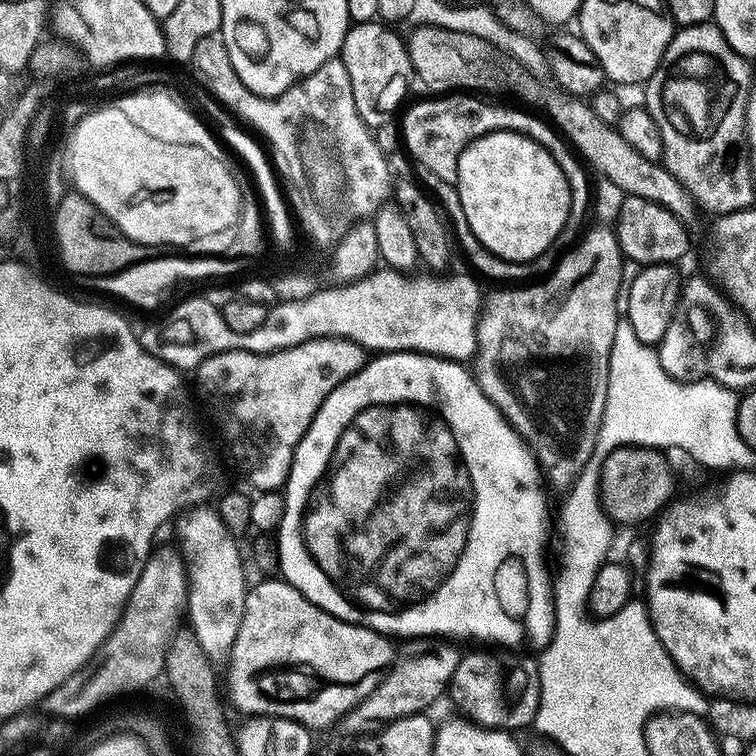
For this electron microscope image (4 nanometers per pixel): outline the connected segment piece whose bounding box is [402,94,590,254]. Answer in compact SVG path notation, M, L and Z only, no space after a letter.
M440 94L428 99L432 100L418 101L405 114L404 122L402 121L402 144L407 155L420 168L422 166L428 172L455 174L458 170L458 158L462 154L462 150L466 150L466 146L470 146L470 142L491 132L521 132L522 135L529 136L531 140L538 142L551 154L554 162L558 162L558 166L562 170L562 174L566 174L566 182L570 186L570 214L566 218L566 226L562 226L558 238L552 243L551 251L560 254L573 247L574 241L581 235L582 229L585 227L584 215L587 212L589 215L590 212L590 180L588 184L589 173L586 171L585 165L559 131L547 119L537 115L535 111L525 110L520 106L511 108L508 104L491 104L488 101L491 99L481 98L476 94Z

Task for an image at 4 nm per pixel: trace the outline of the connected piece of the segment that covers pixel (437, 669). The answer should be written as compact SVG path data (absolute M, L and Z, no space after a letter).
M412 638L399 645L398 655L382 682L358 706L351 708L342 719L343 726L357 728L357 733L371 734L393 720L427 713L428 707L449 691L452 675L462 652L452 642L437 642L432 638Z

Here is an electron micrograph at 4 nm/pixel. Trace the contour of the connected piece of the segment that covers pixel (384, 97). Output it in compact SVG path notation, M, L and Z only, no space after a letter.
M384 22L352 24L340 47L339 58L350 74L357 114L364 112L361 118L372 130L393 119L392 111L403 102L408 83L414 80L407 43L388 28L391 27Z

